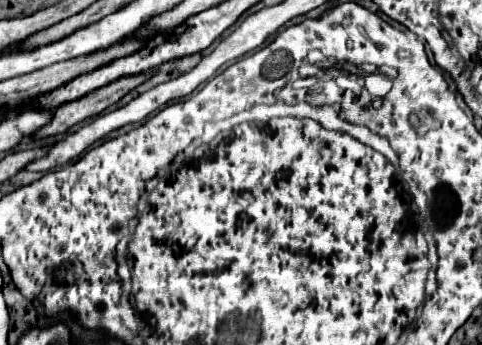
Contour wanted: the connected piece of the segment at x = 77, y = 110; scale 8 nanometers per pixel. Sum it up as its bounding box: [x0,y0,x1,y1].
[31,74,149,140]

